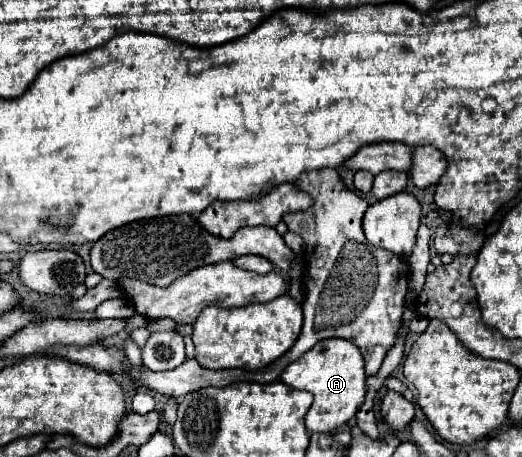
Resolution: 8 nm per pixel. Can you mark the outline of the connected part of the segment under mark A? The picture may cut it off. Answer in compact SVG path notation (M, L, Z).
M324 339L316 343L308 353L304 353L304 357L284 369L282 381L294 389L310 391L314 395L314 403L306 415L306 429L310 433L330 433L346 425L366 397L364 357L348 339Z

